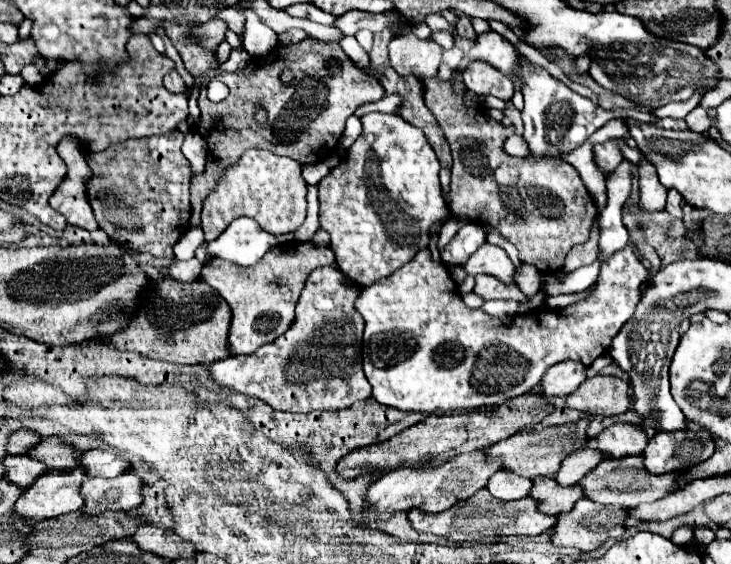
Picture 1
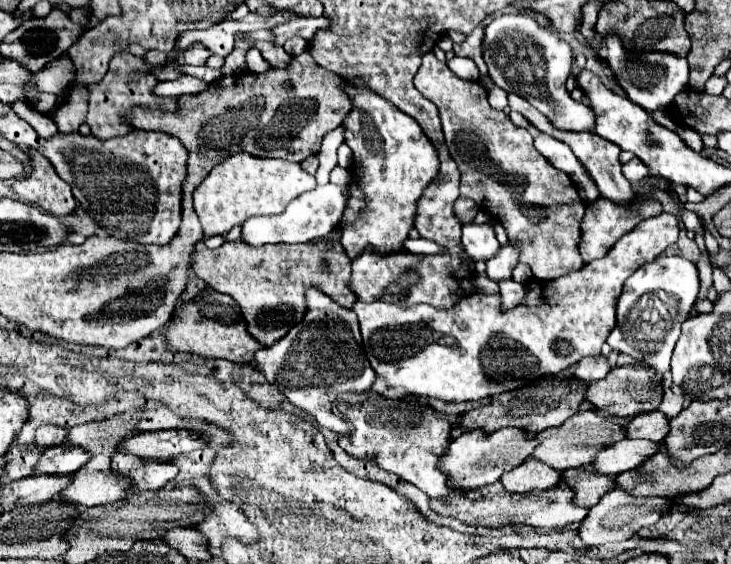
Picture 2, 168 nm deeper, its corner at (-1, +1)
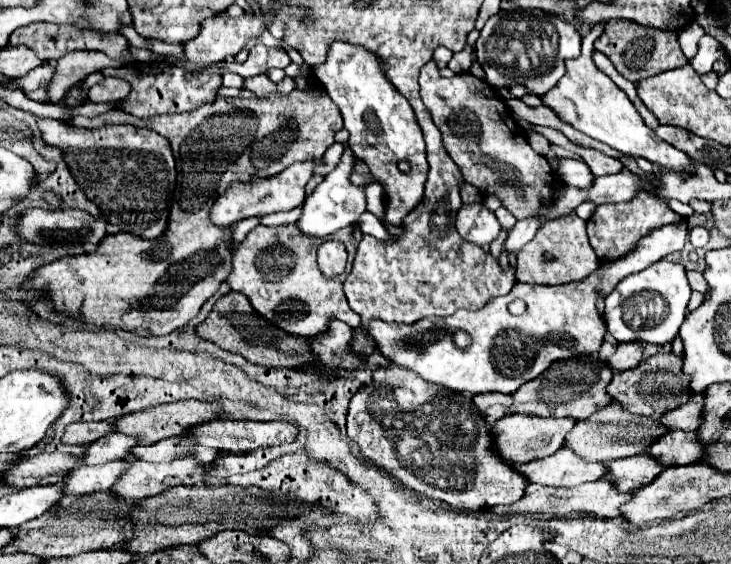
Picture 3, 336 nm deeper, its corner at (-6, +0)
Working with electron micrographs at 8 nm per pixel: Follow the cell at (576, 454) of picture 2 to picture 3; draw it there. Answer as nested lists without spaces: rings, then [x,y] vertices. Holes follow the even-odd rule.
[[[616,401],[610,403],[608,407],[592,413],[588,419],[576,421],[572,431],[566,435],[566,447],[574,449],[576,455],[580,455],[586,461],[612,461],[612,459],[624,459],[642,453],[652,445],[656,439],[666,435],[670,429],[664,427],[658,419],[648,419],[640,415],[630,415],[626,413]]]

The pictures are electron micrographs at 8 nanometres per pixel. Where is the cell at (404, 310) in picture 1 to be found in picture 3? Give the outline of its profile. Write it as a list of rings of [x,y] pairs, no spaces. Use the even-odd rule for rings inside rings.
[[[686,221],[664,225],[644,237],[634,251],[618,261],[600,265],[600,269],[584,281],[554,287],[516,283],[508,295],[492,299],[478,311],[460,309],[450,317],[426,317],[412,325],[396,325],[376,319],[370,321],[368,333],[382,357],[412,369],[426,381],[440,383],[460,393],[514,393],[522,383],[532,381],[558,359],[568,359],[580,353],[596,353],[606,333],[606,325],[598,319],[596,311],[598,291],[606,295],[626,275],[642,271],[670,253],[682,251],[686,235]],[[514,299],[524,299],[528,303],[526,313],[520,317],[508,313],[508,303]],[[456,329],[462,329],[472,337],[472,345],[466,351],[460,351],[452,343],[452,333]]]

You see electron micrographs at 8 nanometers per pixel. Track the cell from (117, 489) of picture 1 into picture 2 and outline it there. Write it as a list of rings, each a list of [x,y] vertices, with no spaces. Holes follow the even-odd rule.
[[[115,454],[111,458],[111,470],[119,470],[119,474],[127,474],[127,478],[135,482],[135,486],[131,486],[131,494],[161,490],[179,472],[179,468],[173,464],[165,464],[157,460],[141,460],[129,454]]]

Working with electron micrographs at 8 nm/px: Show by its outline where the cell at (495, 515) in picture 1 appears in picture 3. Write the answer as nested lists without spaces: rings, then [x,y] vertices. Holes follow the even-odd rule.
[[[600,479],[594,483],[582,483],[572,489],[548,489],[548,493],[560,493],[558,501],[552,501],[556,517],[568,517],[574,511],[578,513],[596,513],[598,517],[610,519],[620,517],[620,507],[632,499],[632,491],[622,493],[612,487],[608,479]]]

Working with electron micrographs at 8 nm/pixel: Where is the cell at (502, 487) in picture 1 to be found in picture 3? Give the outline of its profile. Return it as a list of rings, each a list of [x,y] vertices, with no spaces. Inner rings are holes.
[[[562,447],[550,457],[534,459],[532,463],[522,463],[518,467],[530,483],[552,485],[552,487],[576,487],[586,481],[598,481],[608,473],[604,463],[584,463],[574,451]]]

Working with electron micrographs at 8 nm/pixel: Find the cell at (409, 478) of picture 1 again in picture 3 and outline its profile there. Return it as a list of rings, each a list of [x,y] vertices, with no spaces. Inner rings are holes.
[[[514,413],[508,417],[502,417],[494,425],[494,447],[496,451],[508,461],[508,463],[528,463],[532,459],[542,459],[548,455],[554,455],[562,445],[566,433],[574,427],[576,419],[556,419],[556,417],[538,417],[538,415],[524,415]]]

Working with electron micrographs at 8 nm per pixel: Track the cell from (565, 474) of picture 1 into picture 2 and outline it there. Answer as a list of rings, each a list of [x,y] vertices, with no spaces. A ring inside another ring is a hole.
[[[619,440],[607,450],[601,450],[601,454],[597,454],[589,466],[595,470],[595,474],[625,472],[639,466],[641,460],[649,458],[657,448],[659,444],[649,440]]]

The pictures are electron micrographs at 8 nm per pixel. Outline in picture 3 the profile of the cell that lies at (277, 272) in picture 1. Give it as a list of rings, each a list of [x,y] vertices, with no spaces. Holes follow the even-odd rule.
[[[258,225],[246,235],[242,243],[236,245],[234,267],[228,277],[228,285],[232,287],[232,291],[244,293],[250,299],[252,307],[264,319],[276,323],[280,329],[288,333],[318,335],[320,331],[328,331],[328,323],[332,319],[340,319],[348,323],[352,329],[356,329],[360,327],[360,315],[356,315],[348,307],[348,301],[344,299],[342,283],[352,269],[352,259],[362,239],[362,231],[358,225],[352,225],[332,233],[330,239],[342,241],[348,251],[346,271],[336,279],[326,279],[316,265],[316,249],[320,243],[326,241],[326,237],[316,239],[316,237],[304,235],[298,231],[296,225],[278,225],[278,227]],[[292,257],[294,257],[294,263],[290,267],[288,263],[292,261]]]

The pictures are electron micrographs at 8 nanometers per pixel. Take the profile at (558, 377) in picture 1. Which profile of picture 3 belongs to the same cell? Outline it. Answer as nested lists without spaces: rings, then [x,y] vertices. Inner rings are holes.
[[[620,343],[618,351],[608,359],[608,365],[614,371],[626,371],[636,367],[642,361],[644,343]]]

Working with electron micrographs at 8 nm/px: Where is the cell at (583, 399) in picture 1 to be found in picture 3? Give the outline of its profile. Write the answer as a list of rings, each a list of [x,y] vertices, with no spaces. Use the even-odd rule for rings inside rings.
[[[658,353],[654,357],[644,359],[638,367],[614,373],[614,379],[608,385],[608,395],[618,401],[624,411],[644,417],[660,417],[664,411],[672,411],[680,405],[684,405],[692,391],[688,387],[688,375],[682,371],[684,359],[674,353]]]

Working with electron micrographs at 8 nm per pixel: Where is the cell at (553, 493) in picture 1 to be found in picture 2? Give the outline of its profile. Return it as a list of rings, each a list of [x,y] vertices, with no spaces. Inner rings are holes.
[[[571,468],[563,472],[563,482],[567,488],[573,490],[573,502],[579,508],[591,508],[599,498],[615,488],[613,478],[591,474],[589,468]]]

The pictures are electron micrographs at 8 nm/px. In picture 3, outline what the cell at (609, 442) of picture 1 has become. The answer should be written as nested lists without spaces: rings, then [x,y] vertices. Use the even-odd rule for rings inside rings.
[[[686,403],[674,411],[664,413],[660,421],[668,425],[672,431],[678,431],[678,429],[696,431],[702,425],[702,411],[704,411],[702,403]]]

